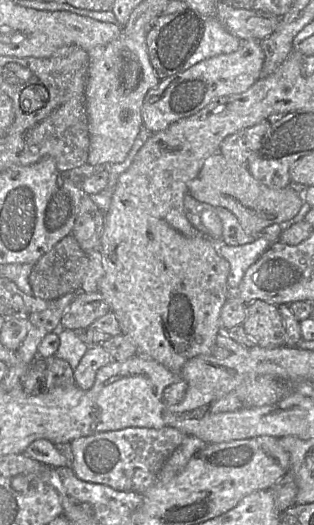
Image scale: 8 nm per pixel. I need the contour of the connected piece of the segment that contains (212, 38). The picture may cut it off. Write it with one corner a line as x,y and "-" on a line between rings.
206,17
201,43
187,60
183,72
206,59
233,53
239,49
240,44
241,39
229,33
216,17

